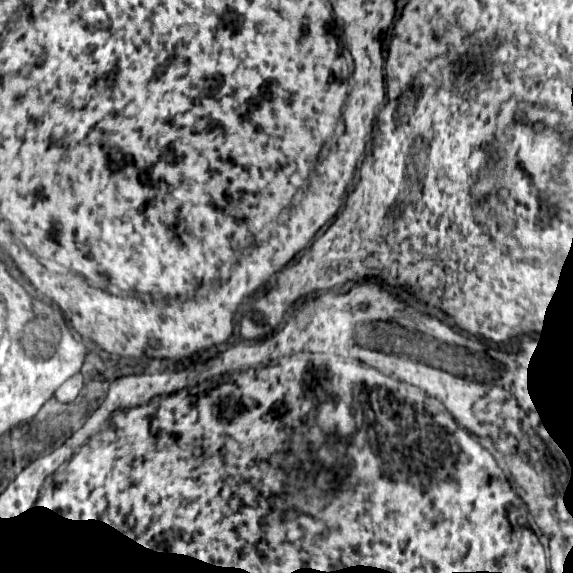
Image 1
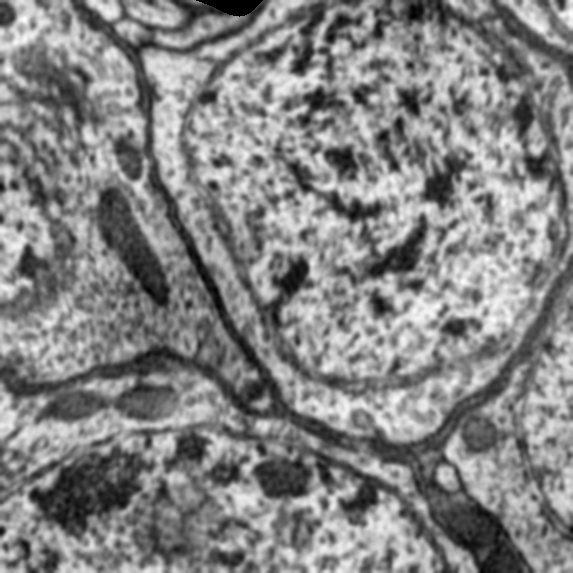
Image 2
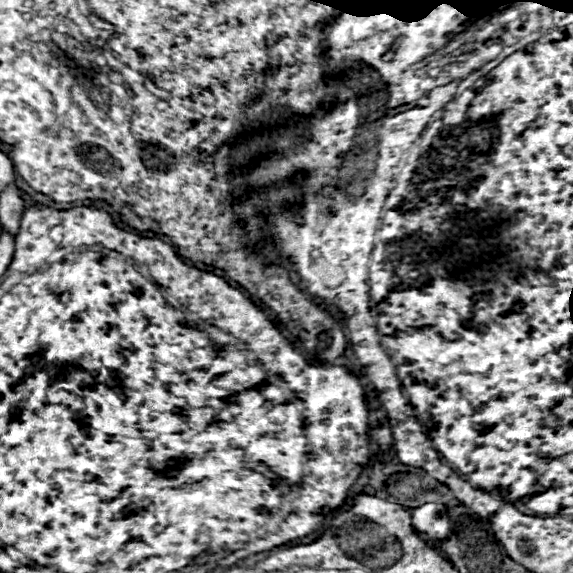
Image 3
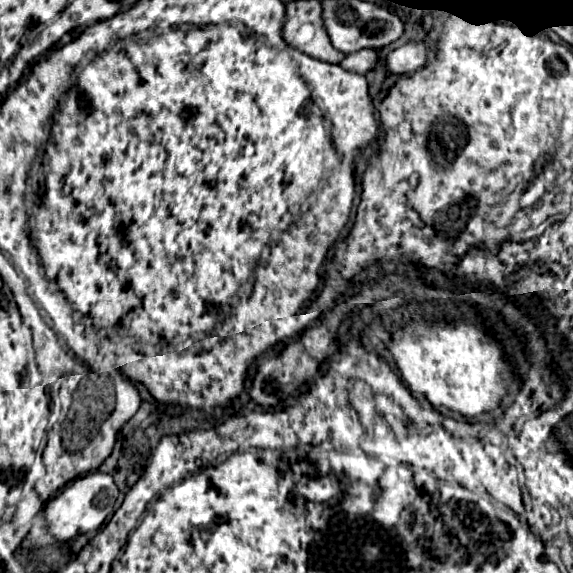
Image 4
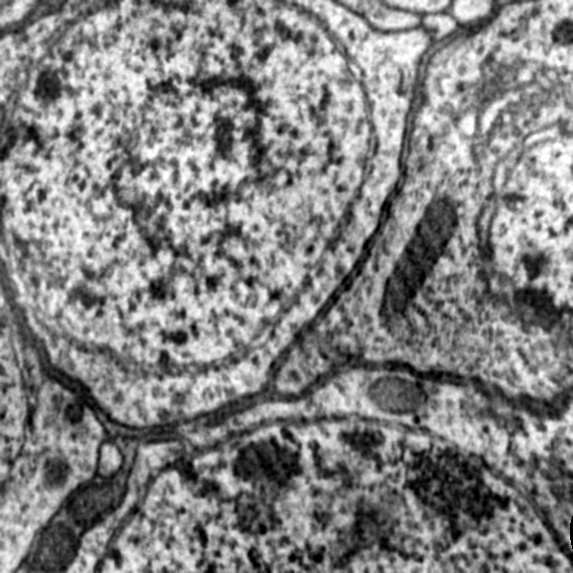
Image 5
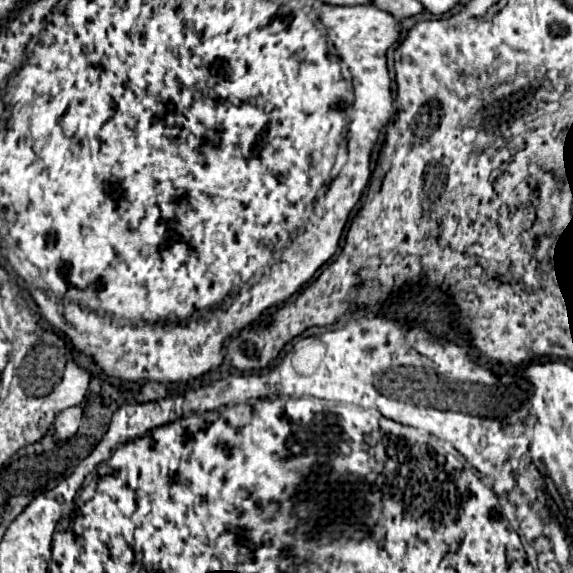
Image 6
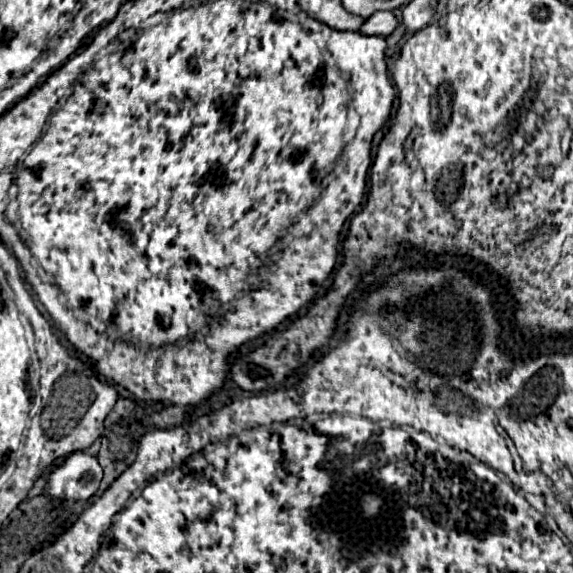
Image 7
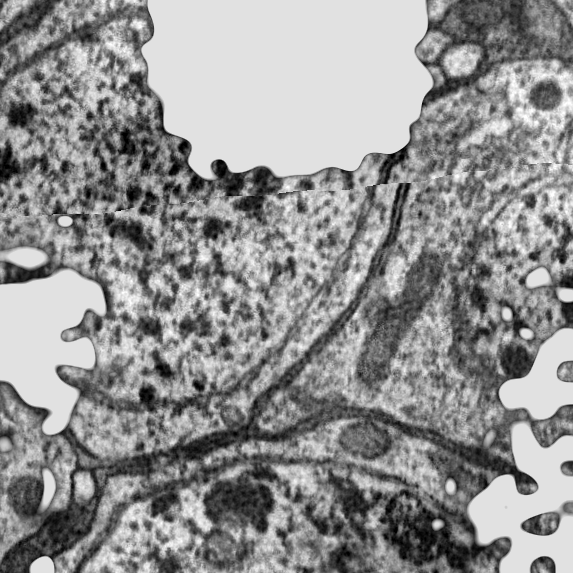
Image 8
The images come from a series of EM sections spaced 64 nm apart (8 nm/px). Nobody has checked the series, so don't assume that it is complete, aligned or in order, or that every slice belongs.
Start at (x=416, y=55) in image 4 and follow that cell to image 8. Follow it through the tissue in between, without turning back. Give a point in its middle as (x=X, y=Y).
(x=462, y=62)

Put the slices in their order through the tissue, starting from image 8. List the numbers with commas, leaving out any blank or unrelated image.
8, 5, 2, 1, 6, 3, 7, 4

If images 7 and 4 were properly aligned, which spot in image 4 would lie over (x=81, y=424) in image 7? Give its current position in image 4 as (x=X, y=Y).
(x=98, y=438)

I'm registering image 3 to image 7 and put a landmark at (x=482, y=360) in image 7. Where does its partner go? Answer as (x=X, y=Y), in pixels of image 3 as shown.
(x=320, y=128)

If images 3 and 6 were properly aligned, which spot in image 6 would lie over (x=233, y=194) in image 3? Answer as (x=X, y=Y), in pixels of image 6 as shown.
(x=403, y=261)

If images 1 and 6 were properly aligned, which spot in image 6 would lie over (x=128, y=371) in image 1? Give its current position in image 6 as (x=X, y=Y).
(x=123, y=402)

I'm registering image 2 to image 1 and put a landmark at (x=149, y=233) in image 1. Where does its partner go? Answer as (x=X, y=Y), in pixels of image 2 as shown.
(x=359, y=317)

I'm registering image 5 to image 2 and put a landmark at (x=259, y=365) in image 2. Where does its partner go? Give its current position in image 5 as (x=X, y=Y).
(x=284, y=347)

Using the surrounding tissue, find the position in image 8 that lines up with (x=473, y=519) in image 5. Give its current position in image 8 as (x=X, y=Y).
(x=443, y=570)

